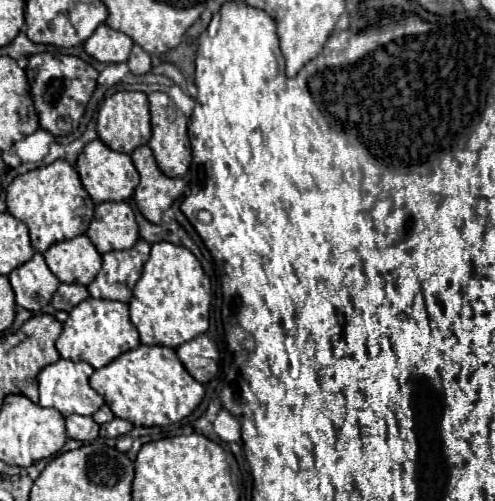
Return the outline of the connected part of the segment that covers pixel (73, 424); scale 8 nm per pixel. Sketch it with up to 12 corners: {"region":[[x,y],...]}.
{"region":[[84,415],[66,417],[70,439],[90,443],[98,437],[100,425]]}

